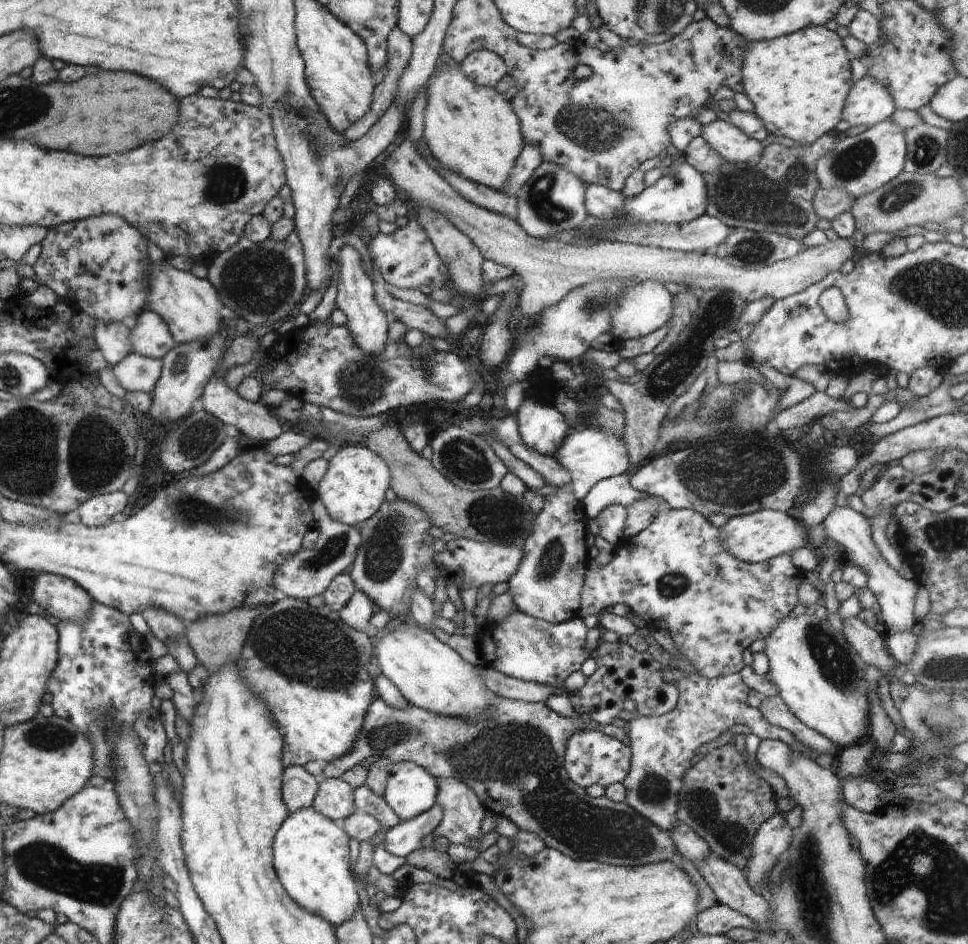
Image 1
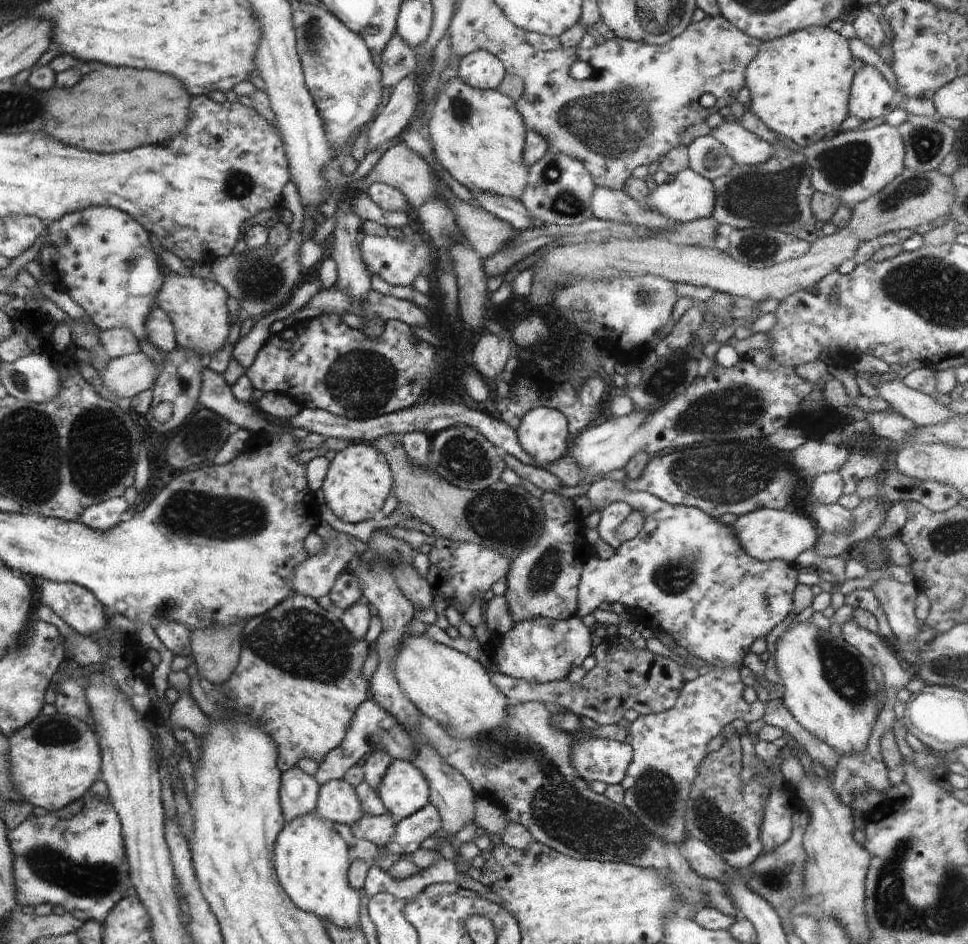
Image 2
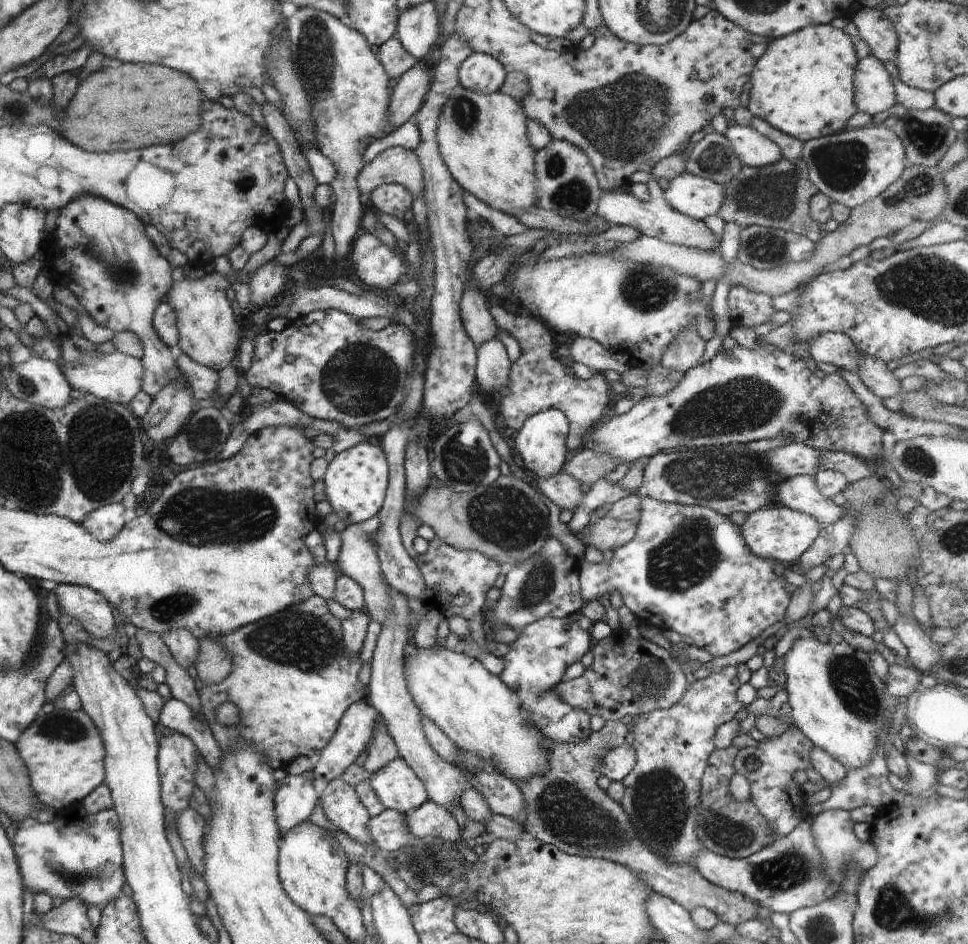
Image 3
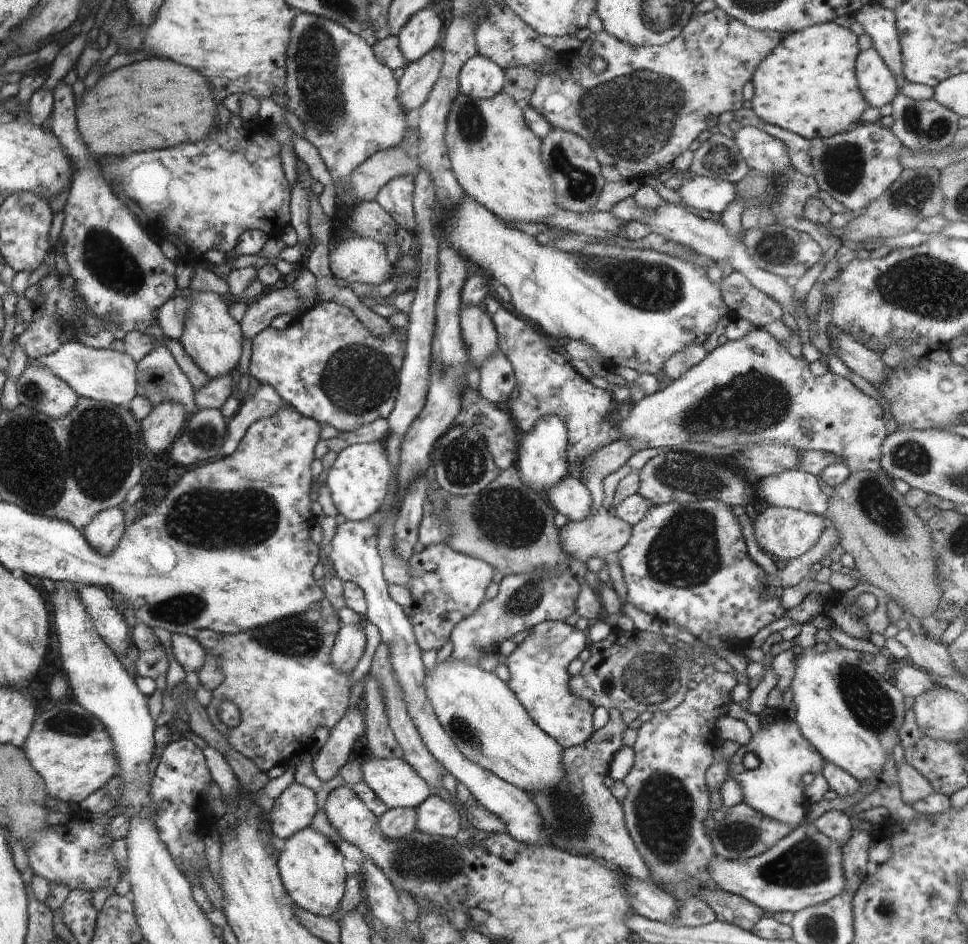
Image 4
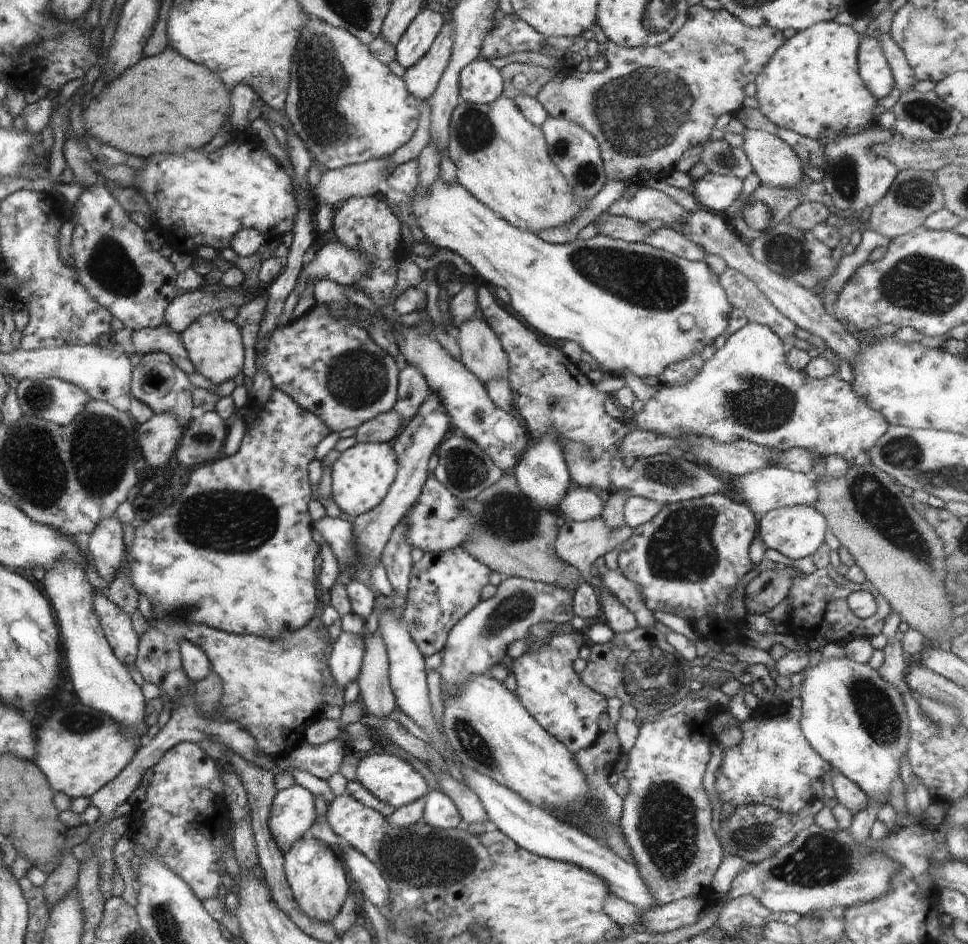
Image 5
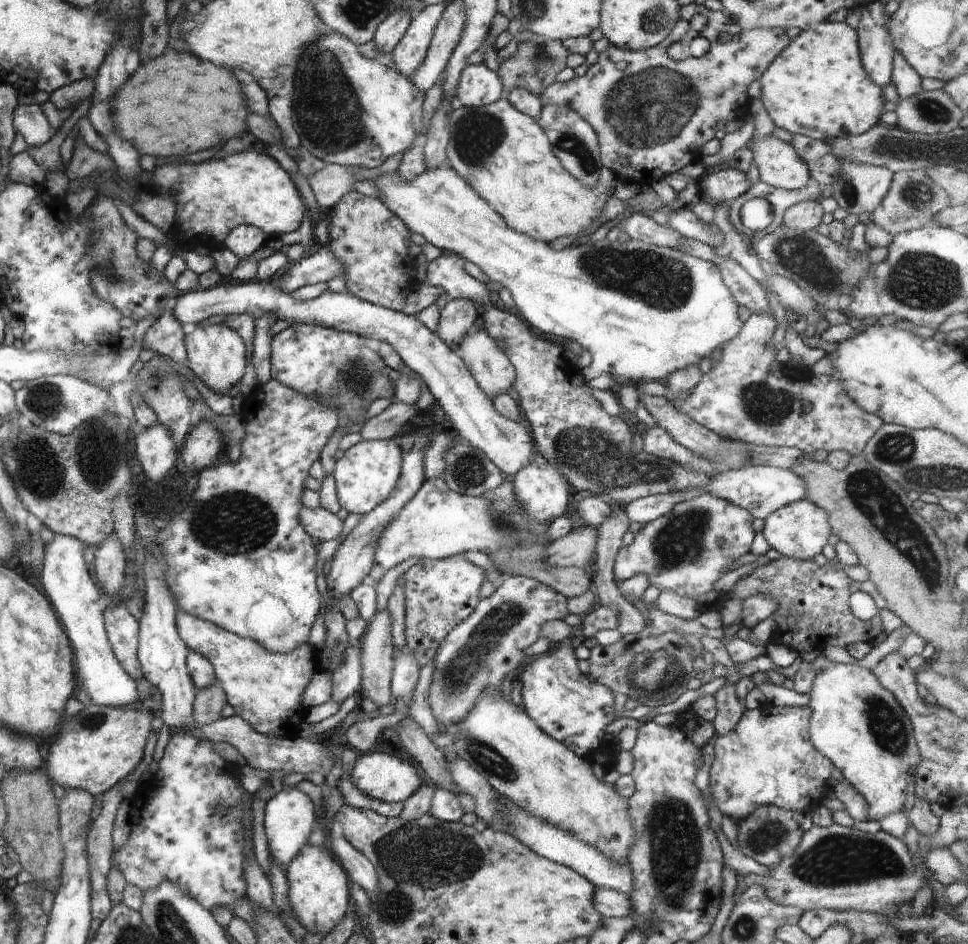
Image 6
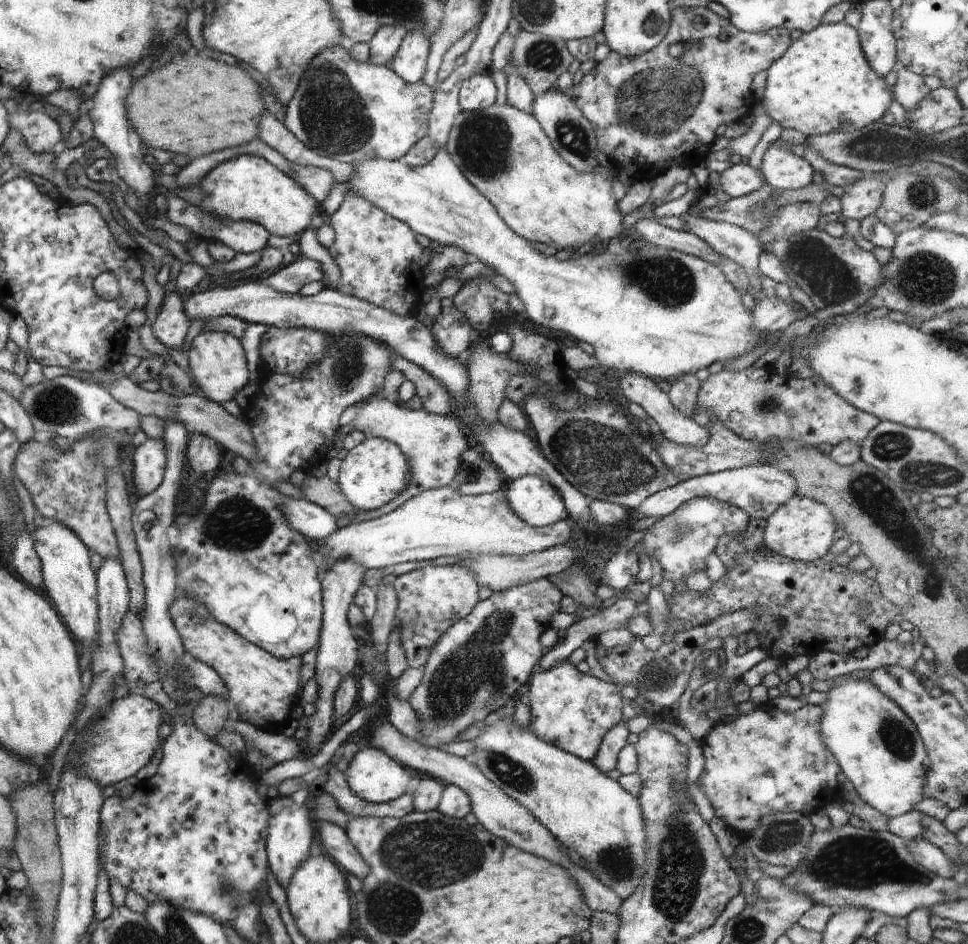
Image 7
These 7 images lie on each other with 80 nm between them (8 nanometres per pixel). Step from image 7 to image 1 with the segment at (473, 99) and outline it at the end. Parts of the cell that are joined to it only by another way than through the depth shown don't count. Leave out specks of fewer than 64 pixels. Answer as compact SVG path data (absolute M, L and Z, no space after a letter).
M482 49L470 53L460 64L462 72L477 85L495 88L496 83L507 74L505 62L496 53Z

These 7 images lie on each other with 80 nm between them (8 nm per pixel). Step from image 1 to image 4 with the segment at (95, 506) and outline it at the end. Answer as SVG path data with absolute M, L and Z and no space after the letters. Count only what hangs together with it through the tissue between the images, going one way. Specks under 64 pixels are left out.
M114 507L100 511L92 522L86 525L83 533L98 554L113 554L125 531L124 518L122 510Z

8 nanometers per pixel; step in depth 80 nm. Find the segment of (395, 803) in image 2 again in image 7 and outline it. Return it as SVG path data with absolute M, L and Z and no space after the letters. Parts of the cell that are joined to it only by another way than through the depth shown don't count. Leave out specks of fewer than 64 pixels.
M367 746L366 748L361 748L355 754L354 758L352 758L352 761L349 762L348 768L343 775L345 776L349 787L352 789L352 792L356 796L359 796L362 800L378 804L393 801L399 796L402 796L402 793L406 792L410 778L414 777L412 772L409 773L407 770L408 768L398 764L395 760L392 760L392 758L390 758L385 752L382 752L380 749L372 746Z

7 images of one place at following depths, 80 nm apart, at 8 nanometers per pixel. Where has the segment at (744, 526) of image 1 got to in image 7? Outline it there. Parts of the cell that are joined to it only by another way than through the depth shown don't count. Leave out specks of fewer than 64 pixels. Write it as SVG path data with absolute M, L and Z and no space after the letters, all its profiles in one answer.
M795 494L767 518L766 526L762 530L763 544L766 549L772 550L772 553L795 561L817 561L826 556L832 542L836 540L836 526L837 522L825 504Z

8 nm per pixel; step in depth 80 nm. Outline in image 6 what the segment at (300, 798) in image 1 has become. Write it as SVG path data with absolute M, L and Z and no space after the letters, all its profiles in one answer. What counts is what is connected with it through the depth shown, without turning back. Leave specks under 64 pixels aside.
M284 787L268 800L264 810L264 826L269 854L286 870L290 861L308 844L308 837L315 826L314 804L310 797L298 790Z

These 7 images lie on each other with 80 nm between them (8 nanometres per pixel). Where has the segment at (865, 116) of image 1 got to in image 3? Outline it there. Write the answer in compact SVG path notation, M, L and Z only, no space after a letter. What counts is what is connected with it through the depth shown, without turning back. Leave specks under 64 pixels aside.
M871 54L858 62L853 77L853 98L857 112L874 116L892 111L897 98L891 75L892 68Z

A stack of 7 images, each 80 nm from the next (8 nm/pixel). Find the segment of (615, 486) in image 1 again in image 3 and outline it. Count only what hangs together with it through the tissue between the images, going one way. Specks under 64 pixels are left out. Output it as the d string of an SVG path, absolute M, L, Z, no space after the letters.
M642 497L641 518L634 538L613 552L612 562L593 564L585 561L580 566L579 585L583 604L598 599L604 592L618 590L623 603L648 626L674 630L690 639L695 646L706 649L712 656L724 656L740 650L760 636L768 626L786 616L790 596L782 586L784 563L763 560L756 556L740 534L741 528L730 517L713 508L700 505L661 503Z

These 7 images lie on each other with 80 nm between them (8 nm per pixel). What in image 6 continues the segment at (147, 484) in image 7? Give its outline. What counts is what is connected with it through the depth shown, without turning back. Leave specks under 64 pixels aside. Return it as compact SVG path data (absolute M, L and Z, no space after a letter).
M158 424L149 429L142 428L138 437L135 438L135 456L137 462L140 462L143 473L147 476L147 481L153 484L160 484L166 478L166 474L173 467L176 460L177 446L170 436L169 430Z

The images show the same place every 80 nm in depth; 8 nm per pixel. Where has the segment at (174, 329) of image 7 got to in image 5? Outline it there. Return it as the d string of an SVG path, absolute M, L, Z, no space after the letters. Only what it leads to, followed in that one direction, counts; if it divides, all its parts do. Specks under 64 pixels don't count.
M164 323L156 328L146 327L137 329L132 334L136 352L166 353L171 356L172 362L186 374L195 372L192 361L188 358L188 351L184 346L181 333L177 333L169 324Z

